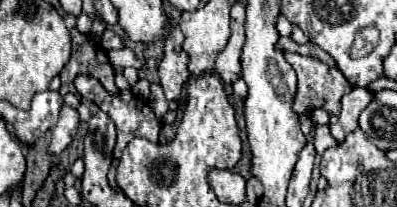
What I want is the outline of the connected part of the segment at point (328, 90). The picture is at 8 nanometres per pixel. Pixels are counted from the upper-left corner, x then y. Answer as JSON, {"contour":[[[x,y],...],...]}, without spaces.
{"contour":[[[283,53],[299,77],[299,89],[293,103],[297,115],[311,113],[321,107],[329,115],[339,115],[341,97],[351,91],[349,81],[337,67],[329,67],[313,57],[299,53]]]}

